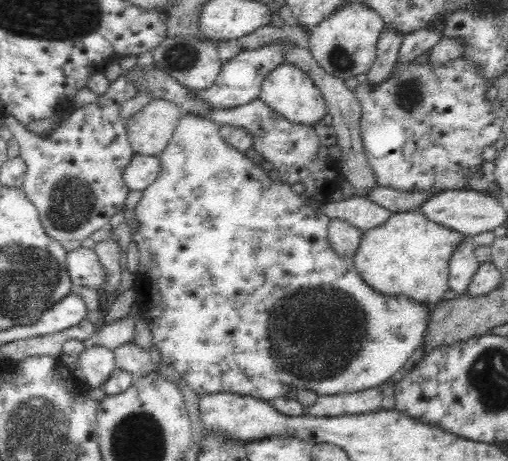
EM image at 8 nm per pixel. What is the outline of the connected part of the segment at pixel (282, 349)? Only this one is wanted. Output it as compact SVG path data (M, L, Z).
M184 114L158 157L159 176L142 190L142 196L134 207L138 227L131 240L137 247L139 258L139 267L133 274L136 305L153 335L152 345L159 350L162 362L174 368L183 383L199 397L231 392L269 402L273 398L287 396L293 388L311 390L318 396L360 392L387 382L403 369L407 359L422 345L429 306L419 305L407 297L384 296L373 291L355 271L352 258L339 255L331 246L328 237L330 218L311 207L305 197L295 193L287 183L279 178L272 180L261 163L255 163L245 151L227 143L217 123L197 114Z

